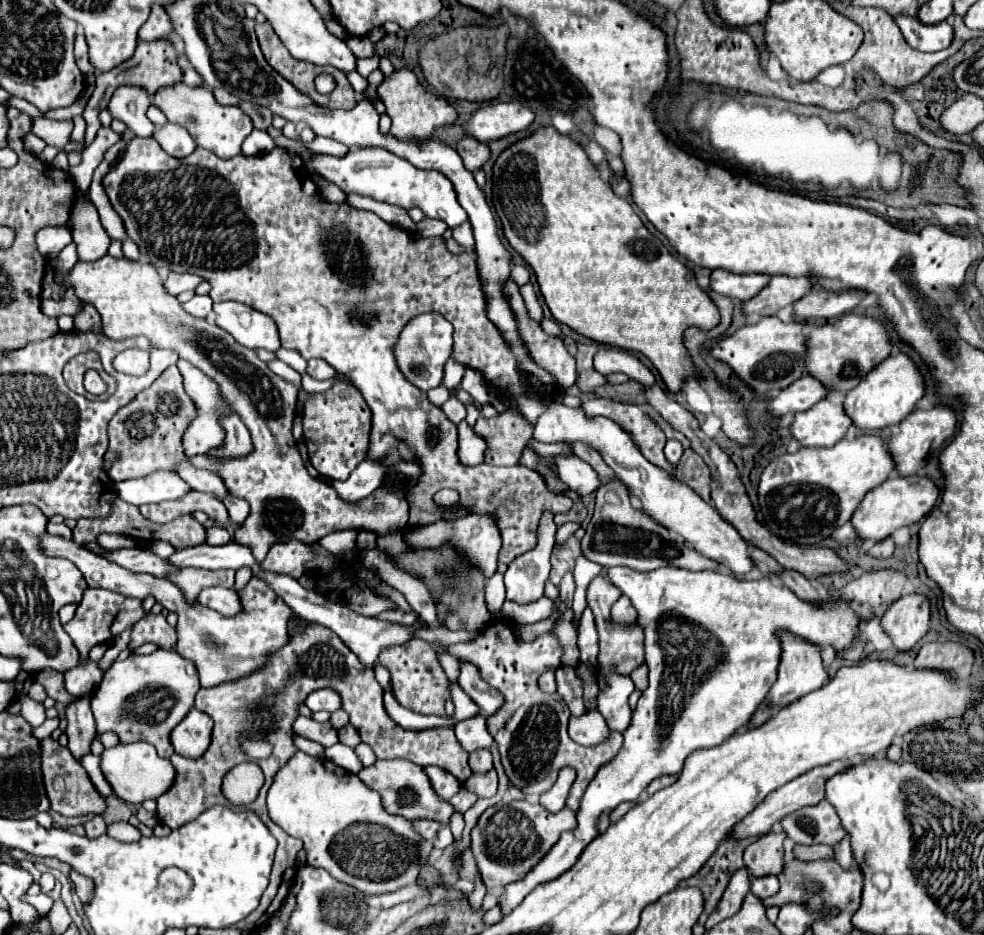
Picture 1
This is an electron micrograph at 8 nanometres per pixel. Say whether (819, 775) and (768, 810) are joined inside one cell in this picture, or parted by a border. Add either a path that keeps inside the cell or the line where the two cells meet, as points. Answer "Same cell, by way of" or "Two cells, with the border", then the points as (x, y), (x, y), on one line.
Same cell, by way of (794, 798)

